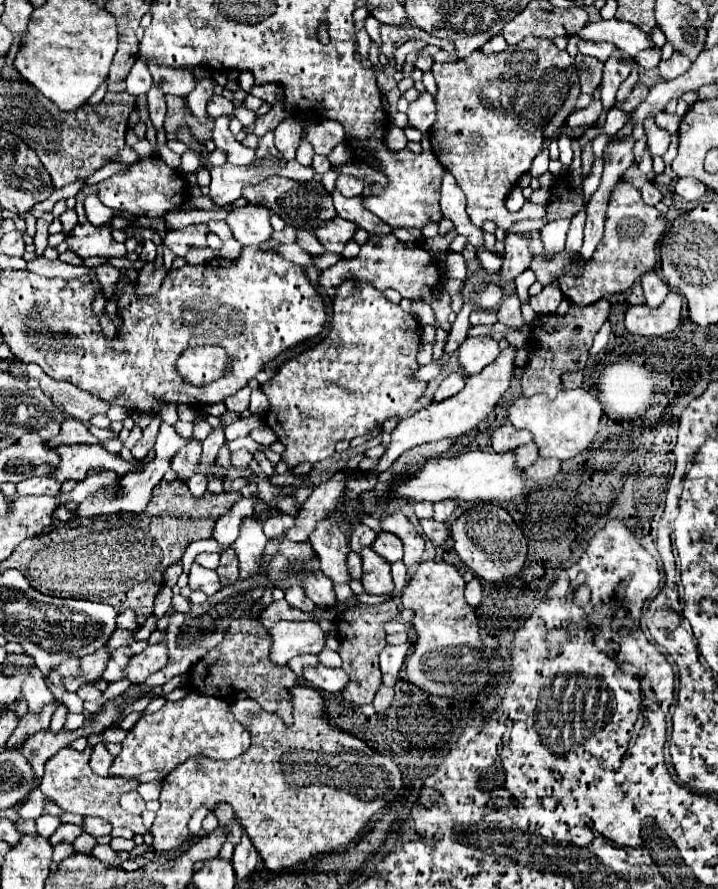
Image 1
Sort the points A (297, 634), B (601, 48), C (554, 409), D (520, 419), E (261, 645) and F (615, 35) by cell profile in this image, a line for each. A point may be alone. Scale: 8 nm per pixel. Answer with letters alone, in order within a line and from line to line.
A
B
C D
E
F

